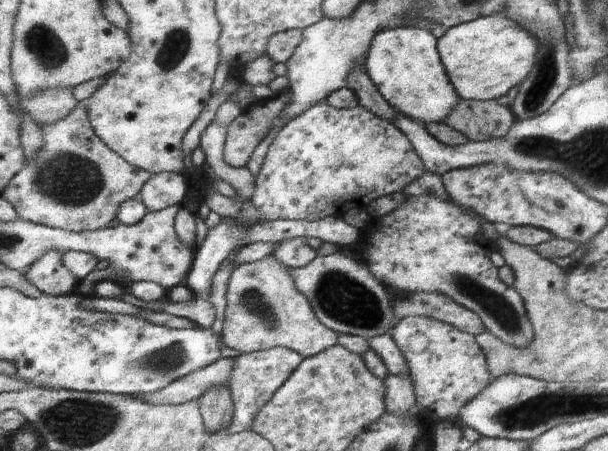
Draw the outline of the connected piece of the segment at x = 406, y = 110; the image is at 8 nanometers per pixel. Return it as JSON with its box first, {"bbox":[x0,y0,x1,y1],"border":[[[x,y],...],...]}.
{"bbox":[364,27,461,124],"border":[[[397,27],[379,31],[370,42],[364,68],[378,91],[397,113],[421,124],[443,123],[461,100],[445,72],[436,38],[425,29]]]}

